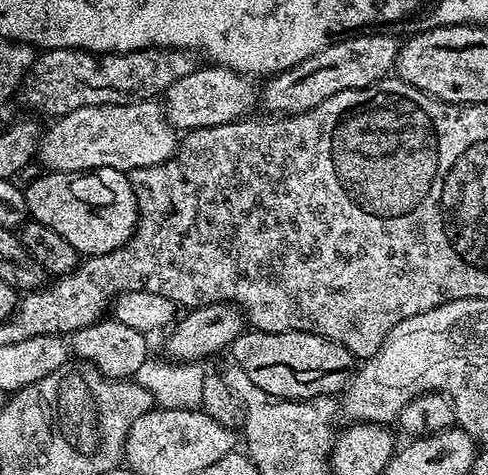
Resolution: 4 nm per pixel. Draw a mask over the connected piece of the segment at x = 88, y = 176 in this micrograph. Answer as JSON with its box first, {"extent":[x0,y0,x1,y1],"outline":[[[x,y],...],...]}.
{"extent":[25,167,138,257],"outline":[[[104,167],[91,169],[84,173],[51,173],[43,172],[31,185],[25,186],[26,212],[31,218],[44,227],[52,227],[56,235],[64,235],[68,243],[79,255],[95,257],[108,251],[116,251],[128,239],[134,236],[134,228],[138,225],[138,204],[134,188],[130,186],[129,176],[121,169]]]}

